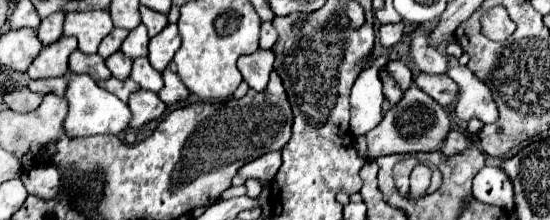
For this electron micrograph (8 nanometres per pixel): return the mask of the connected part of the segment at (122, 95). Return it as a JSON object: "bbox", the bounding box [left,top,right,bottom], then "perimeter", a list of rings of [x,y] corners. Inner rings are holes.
{"bbox":[98,78,140,102],"perimeter":[[[110,78],[110,80],[102,80],[102,82],[98,82],[104,90],[108,90],[108,92],[112,92],[114,96],[118,96],[122,102],[128,102],[128,96],[134,92],[134,90],[138,90],[140,86],[134,82],[134,80],[118,80],[118,78]]]}

